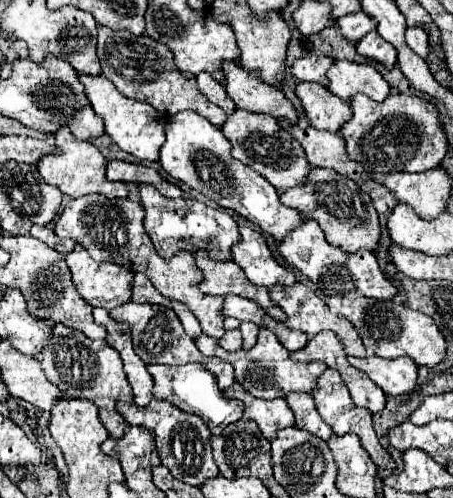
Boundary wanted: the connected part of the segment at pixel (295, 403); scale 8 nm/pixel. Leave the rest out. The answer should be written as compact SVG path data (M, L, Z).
M293 393L293 395L287 395L285 399L295 413L295 425L297 427L301 427L301 429L317 435L319 439L325 439L325 441L333 435L331 427L325 425L325 421L317 413L313 397L309 393Z

